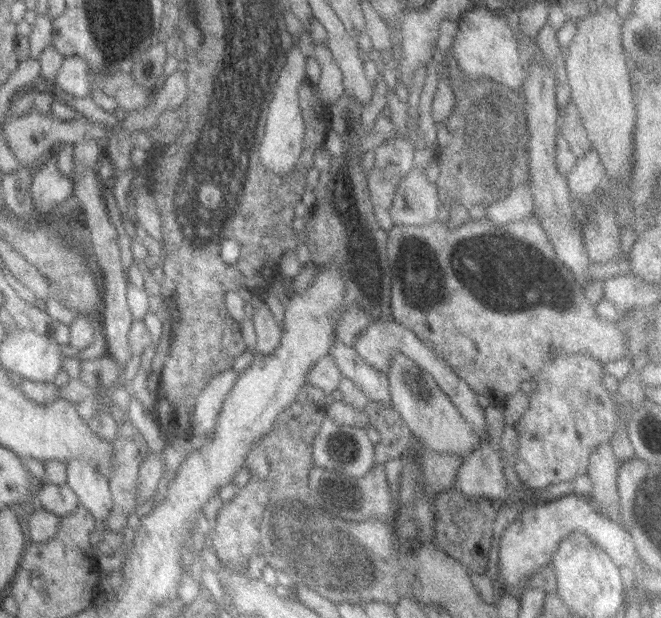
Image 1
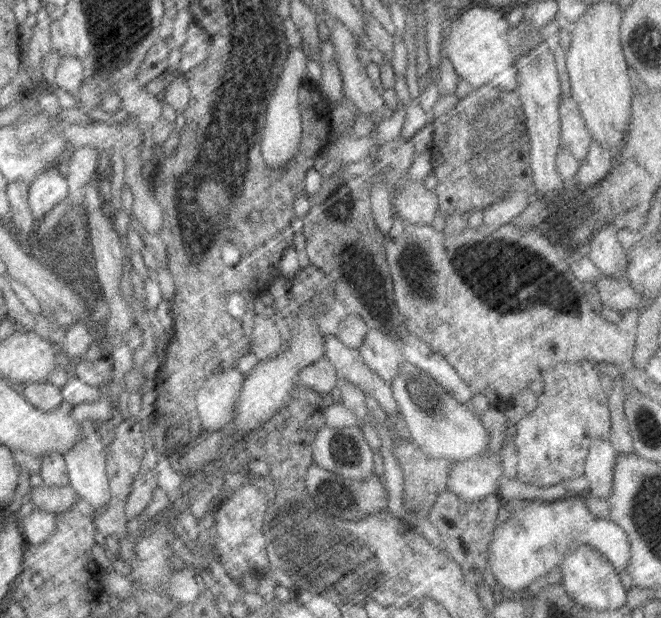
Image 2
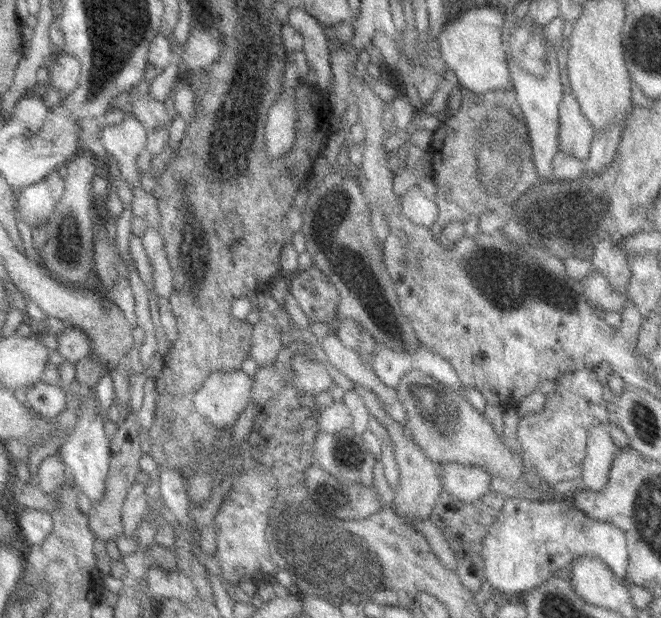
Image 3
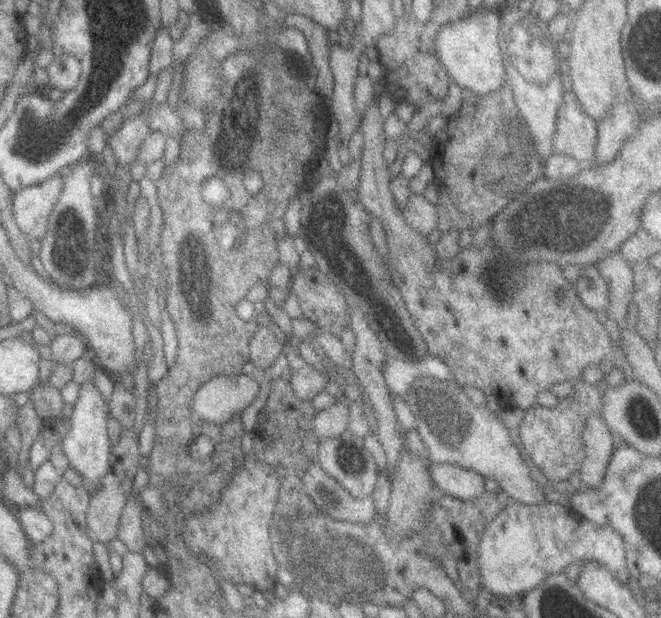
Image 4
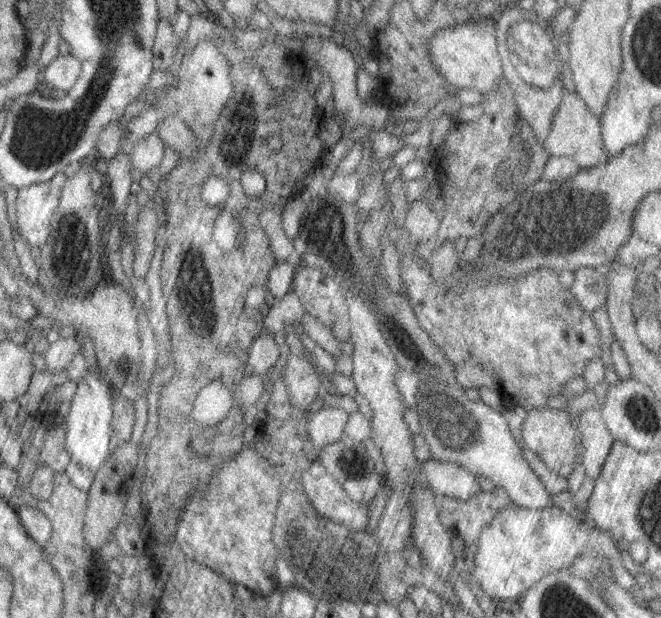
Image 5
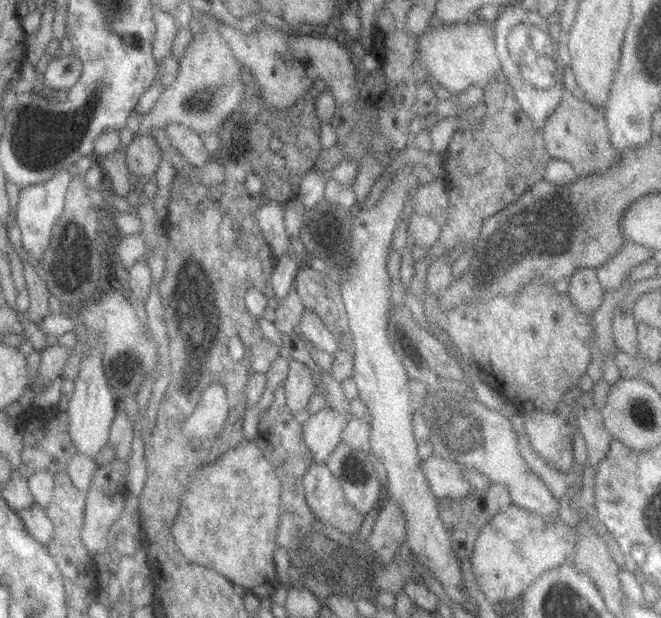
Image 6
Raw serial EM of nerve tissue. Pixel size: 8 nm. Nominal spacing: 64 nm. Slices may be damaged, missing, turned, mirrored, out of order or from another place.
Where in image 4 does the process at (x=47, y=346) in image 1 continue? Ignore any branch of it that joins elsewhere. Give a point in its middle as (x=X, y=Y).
(x=10, y=367)

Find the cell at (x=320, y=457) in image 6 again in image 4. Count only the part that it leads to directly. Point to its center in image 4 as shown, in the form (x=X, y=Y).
(x=331, y=422)

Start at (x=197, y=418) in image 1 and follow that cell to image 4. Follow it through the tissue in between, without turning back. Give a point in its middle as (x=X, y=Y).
(x=220, y=399)

